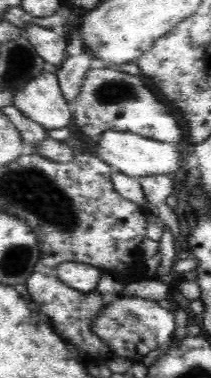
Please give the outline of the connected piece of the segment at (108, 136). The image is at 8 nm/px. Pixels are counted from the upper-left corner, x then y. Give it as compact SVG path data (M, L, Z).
M105 131L96 141L96 154L115 168L133 177L149 176L154 174L169 174L175 172L181 164L184 155L183 148L176 148L175 144L148 139L145 136L125 131Z

